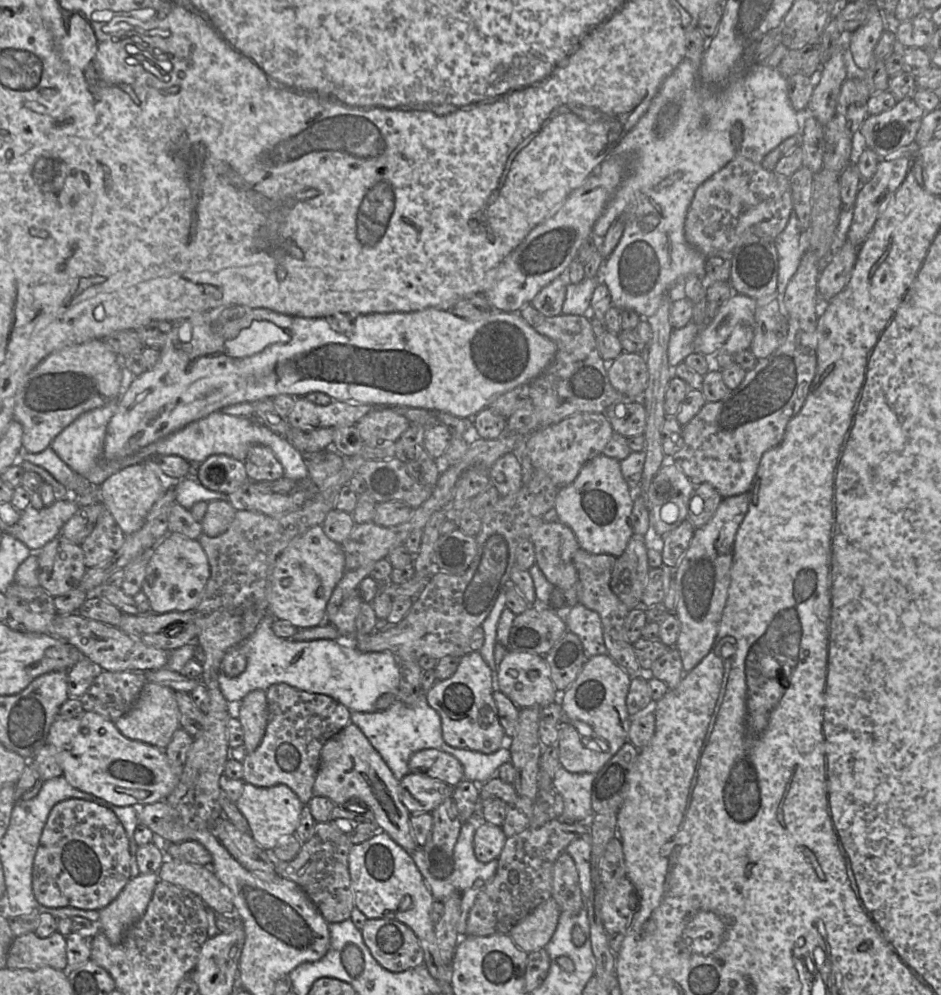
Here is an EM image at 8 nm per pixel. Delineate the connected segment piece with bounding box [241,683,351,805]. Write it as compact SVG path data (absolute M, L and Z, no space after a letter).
M286 683L266 690L268 722L259 746L242 761L242 781L257 787L284 784L291 788L304 805L313 794L321 750L324 744L350 722L351 711L334 698L294 688Z

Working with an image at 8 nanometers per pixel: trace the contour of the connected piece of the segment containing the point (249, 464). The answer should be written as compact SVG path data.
M253 445L244 460L246 474L249 480L275 481L284 477L284 470L274 452L264 445Z

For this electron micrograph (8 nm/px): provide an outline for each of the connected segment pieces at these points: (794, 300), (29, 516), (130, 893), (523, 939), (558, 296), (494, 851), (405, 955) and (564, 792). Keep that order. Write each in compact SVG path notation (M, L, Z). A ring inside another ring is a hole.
M807 248L784 293L783 303L787 311L788 334L783 344L766 358L759 359L756 366L746 372L740 385L729 391L728 396L718 402L706 402L697 415L682 426L682 447L672 455L672 458L674 464L694 486L709 483L722 498L747 493L763 454L782 442L787 424L801 410L816 374L817 325L820 317L818 279L831 258L832 253L818 258L814 251Z
M71 496L42 509L30 505L21 512L15 524L4 526L4 532L24 543L32 552L38 553L60 535L63 525L78 508L79 504Z
M158 873L131 877L118 896L99 910L100 930L111 943L120 943L130 926L142 917L158 881Z
M551 896L517 923L508 935L526 953L544 948L556 930L560 912Z
M566 271L543 287L531 301L532 306L545 317L562 314L565 300L568 275Z
M480 821L476 824L474 852L478 861L488 863L497 859L505 845L507 837L501 826Z
M367 919L361 934L373 958L390 972L404 972L424 964L417 936L397 920Z
M559 765L553 777L553 787L562 795L564 810L558 818L565 822L588 822L592 809L592 784L596 773L571 773Z

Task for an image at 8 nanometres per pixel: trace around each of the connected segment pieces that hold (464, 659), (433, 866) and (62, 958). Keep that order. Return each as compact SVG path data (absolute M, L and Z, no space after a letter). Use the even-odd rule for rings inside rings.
M470 651L461 657L456 672L450 678L437 680L425 693L429 705L441 717L442 736L451 747L491 754L506 745L508 738L492 697L492 672L479 652Z
M452 797L444 800L432 812L433 827L423 851L430 873L437 879L446 879L454 869L454 847L462 821Z
M58 931L47 938L28 932L13 939L6 966L10 969L53 967L64 970L67 967L66 946L66 936Z

